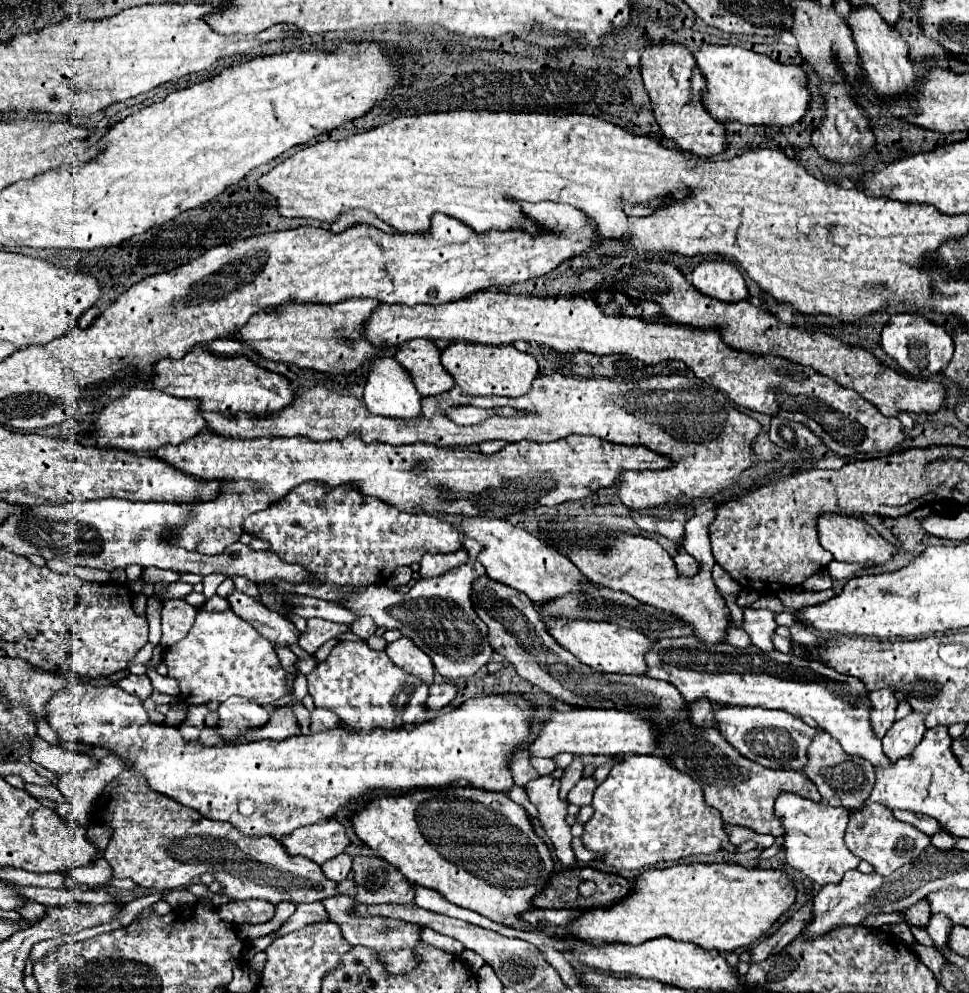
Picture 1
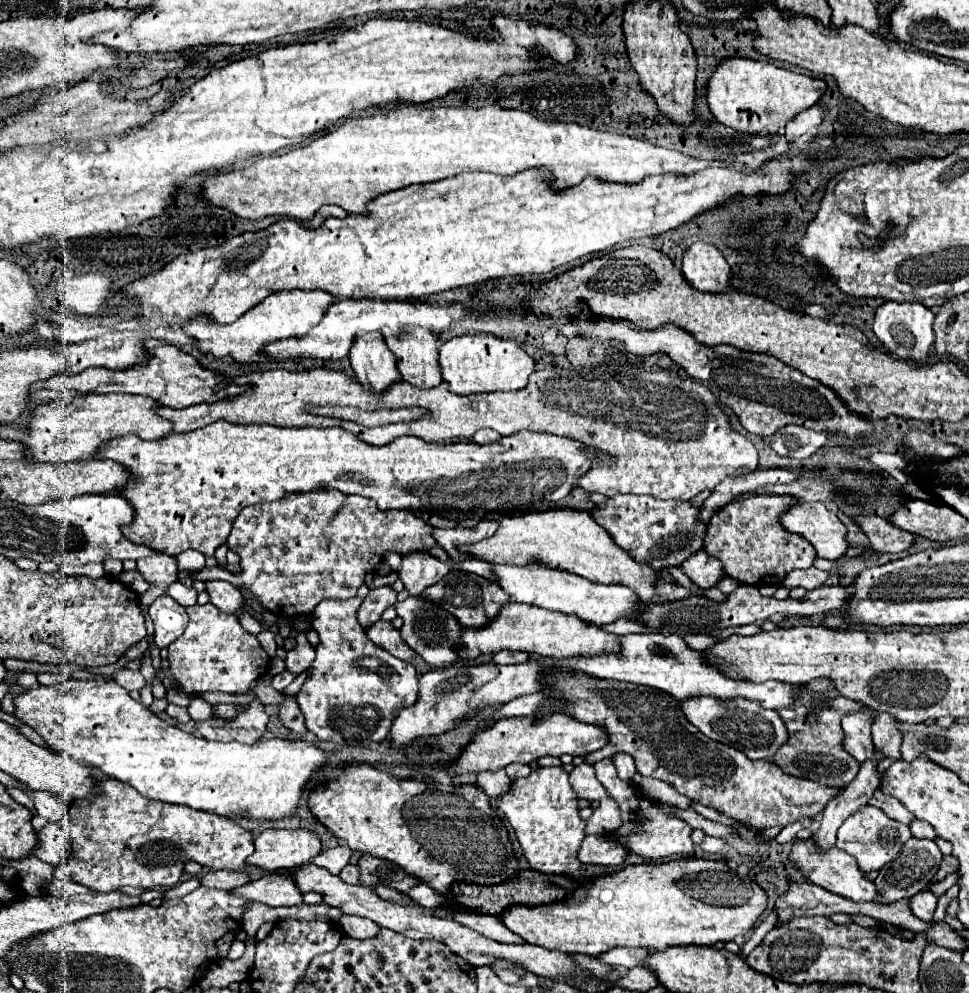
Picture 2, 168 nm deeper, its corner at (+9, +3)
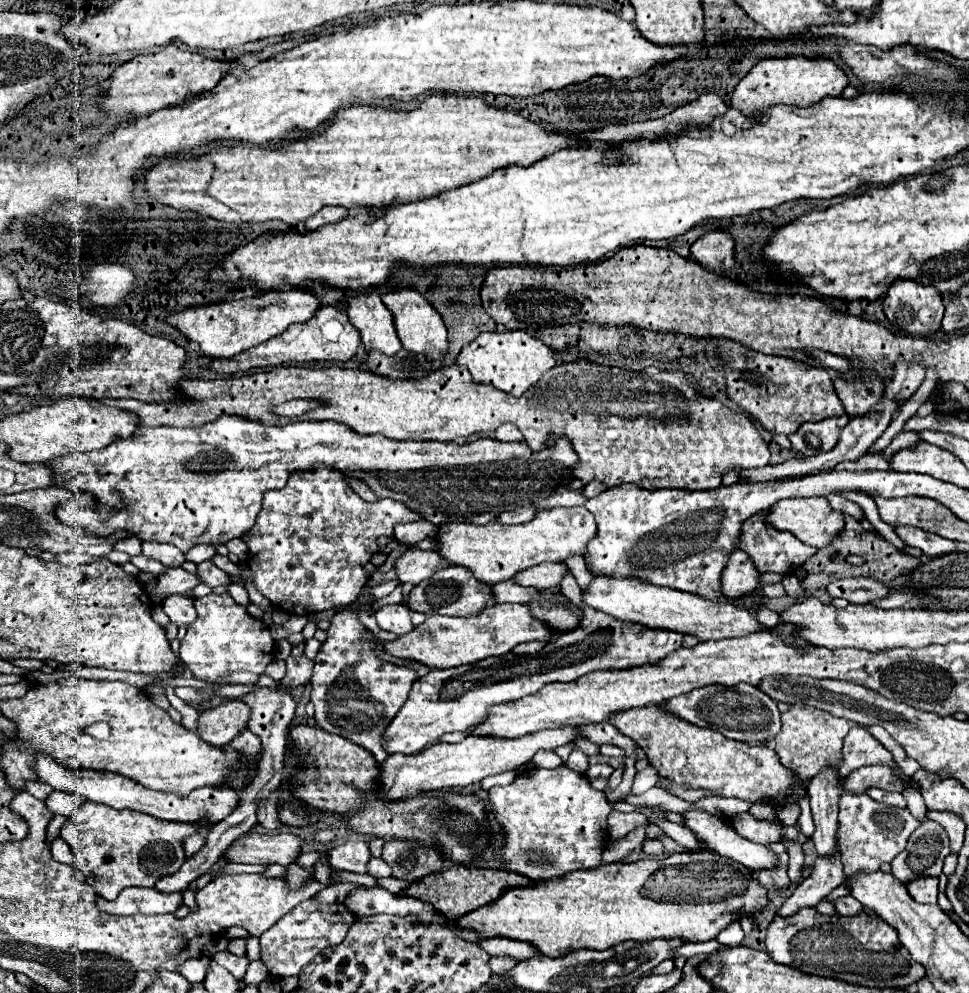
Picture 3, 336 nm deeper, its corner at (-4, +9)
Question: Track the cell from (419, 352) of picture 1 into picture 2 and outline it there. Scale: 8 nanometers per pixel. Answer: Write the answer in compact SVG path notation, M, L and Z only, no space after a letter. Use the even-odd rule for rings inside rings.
M413 328L403 340L387 342L387 346L397 356L397 368L405 382L417 388L433 388L439 384L439 344L429 330Z

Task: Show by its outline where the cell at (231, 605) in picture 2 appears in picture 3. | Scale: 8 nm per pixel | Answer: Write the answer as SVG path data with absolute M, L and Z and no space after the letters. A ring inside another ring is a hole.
M200 562L196 574L198 574L200 580L202 580L204 584L208 584L210 588L218 588L218 586L228 588L228 586L232 584L232 580L228 578L228 574L222 572L220 568L216 568L212 562Z

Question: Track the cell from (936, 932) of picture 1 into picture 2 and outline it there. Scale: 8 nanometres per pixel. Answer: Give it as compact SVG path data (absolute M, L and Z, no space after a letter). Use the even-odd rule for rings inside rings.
M921 890L919 894L911 896L909 898L909 908L911 912L923 920L923 922L931 922L933 918L933 912L935 912L935 906L937 906L937 896L931 894L929 890Z

